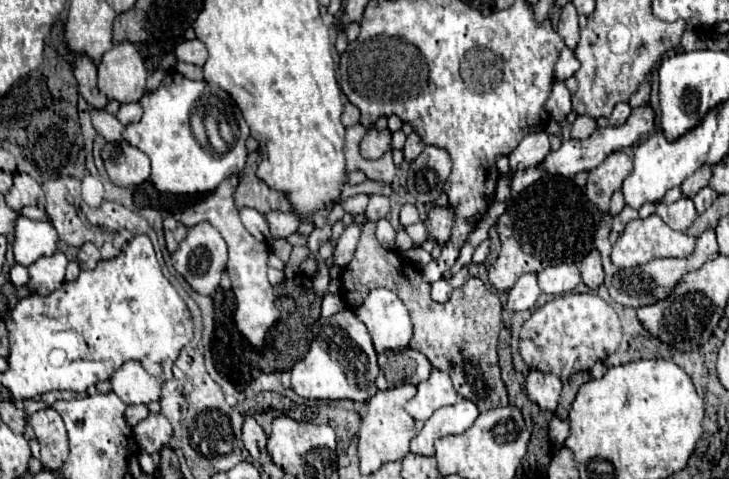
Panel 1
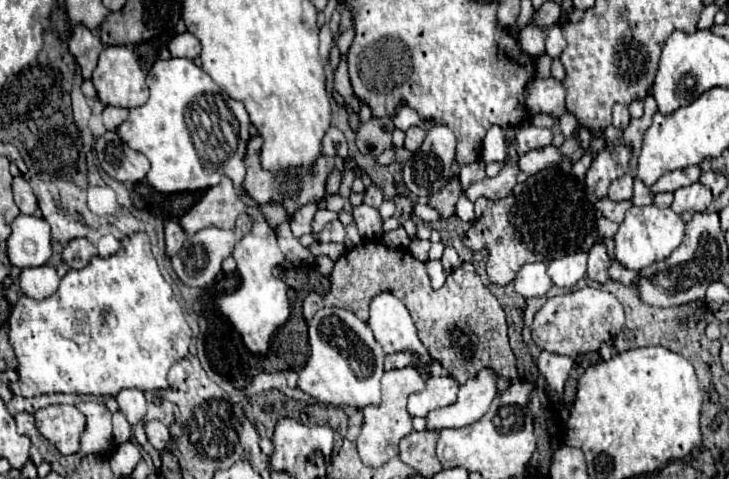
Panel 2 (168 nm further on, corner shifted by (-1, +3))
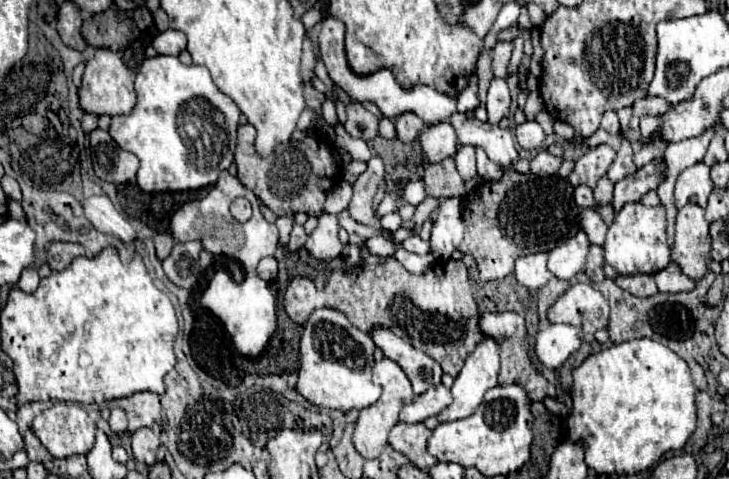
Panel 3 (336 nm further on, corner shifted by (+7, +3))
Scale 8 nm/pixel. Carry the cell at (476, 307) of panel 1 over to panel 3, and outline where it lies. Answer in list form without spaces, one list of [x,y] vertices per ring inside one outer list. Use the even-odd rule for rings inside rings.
[[[362,248],[360,262],[354,266],[348,266],[348,272],[332,270],[324,290],[316,290],[316,286],[308,278],[294,278],[290,282],[290,286],[286,288],[284,308],[286,308],[286,314],[290,316],[290,320],[294,320],[296,324],[304,324],[314,308],[324,308],[324,306],[344,312],[348,316],[348,320],[362,332],[370,332],[372,326],[380,324],[380,326],[390,328],[400,338],[410,336],[410,342],[414,348],[426,352],[430,358],[434,358],[442,366],[442,370],[446,374],[450,374],[454,378],[460,372],[464,358],[468,358],[476,350],[478,342],[482,342],[482,338],[486,338],[486,334],[478,326],[480,308],[474,300],[466,264],[462,260],[448,260],[448,262],[436,264],[428,274],[416,276],[416,274],[408,272],[396,258],[380,258],[380,256],[370,254],[368,248]]]

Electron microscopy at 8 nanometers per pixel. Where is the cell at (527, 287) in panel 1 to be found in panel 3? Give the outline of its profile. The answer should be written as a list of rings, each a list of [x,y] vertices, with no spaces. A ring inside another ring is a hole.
[[[546,252],[528,254],[528,256],[518,258],[516,260],[516,280],[518,280],[518,284],[528,288],[528,290],[538,290],[544,284],[548,284],[552,274],[546,268],[546,260],[548,260]]]

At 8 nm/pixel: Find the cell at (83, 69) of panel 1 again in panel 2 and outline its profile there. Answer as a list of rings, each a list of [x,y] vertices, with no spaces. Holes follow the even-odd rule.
[[[84,24],[74,26],[72,36],[70,36],[70,52],[78,60],[84,78],[92,76],[102,50],[104,50],[104,46],[92,30],[88,30]]]

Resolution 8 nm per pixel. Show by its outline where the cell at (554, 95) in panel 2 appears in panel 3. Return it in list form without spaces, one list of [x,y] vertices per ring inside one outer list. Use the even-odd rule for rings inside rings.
[[[532,90],[532,92],[530,92],[530,96],[528,96],[528,100],[526,100],[524,114],[526,114],[526,118],[528,118],[528,120],[534,120],[534,118],[536,118],[536,114],[538,114],[540,110],[544,110],[542,96],[540,96],[540,92],[538,92],[538,90]]]

